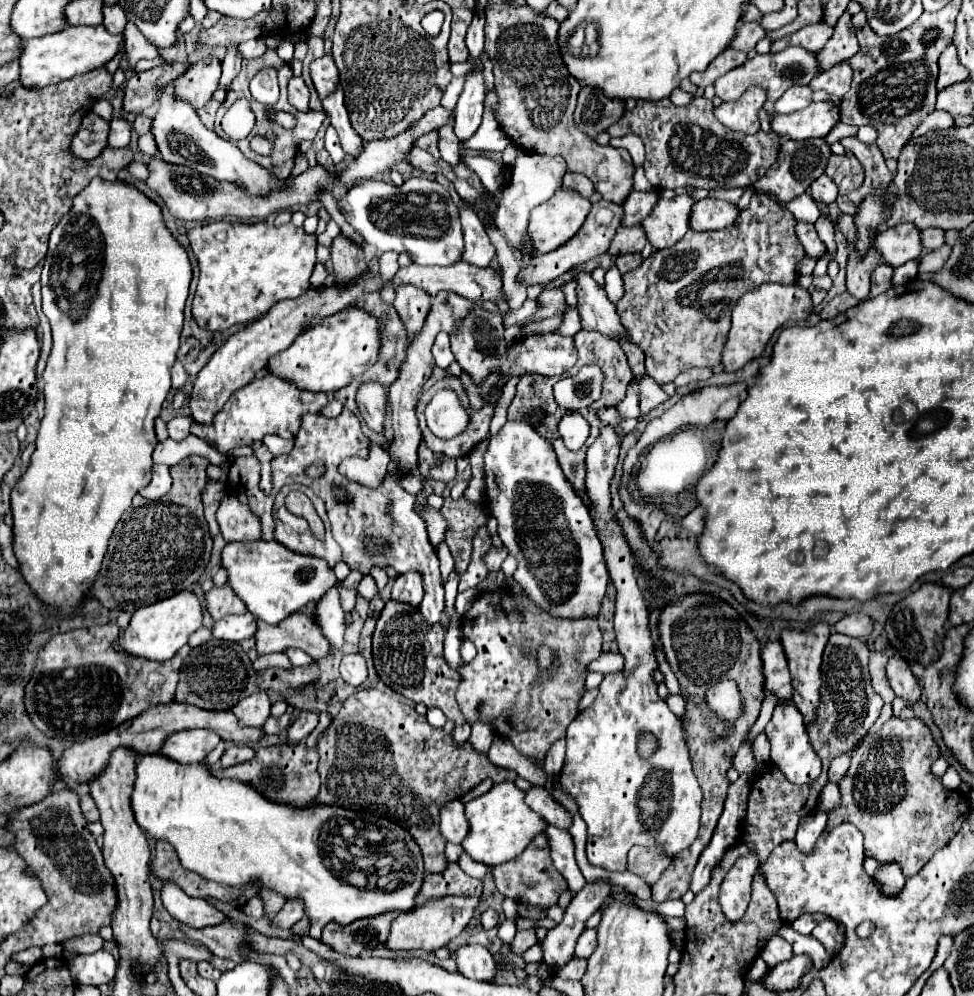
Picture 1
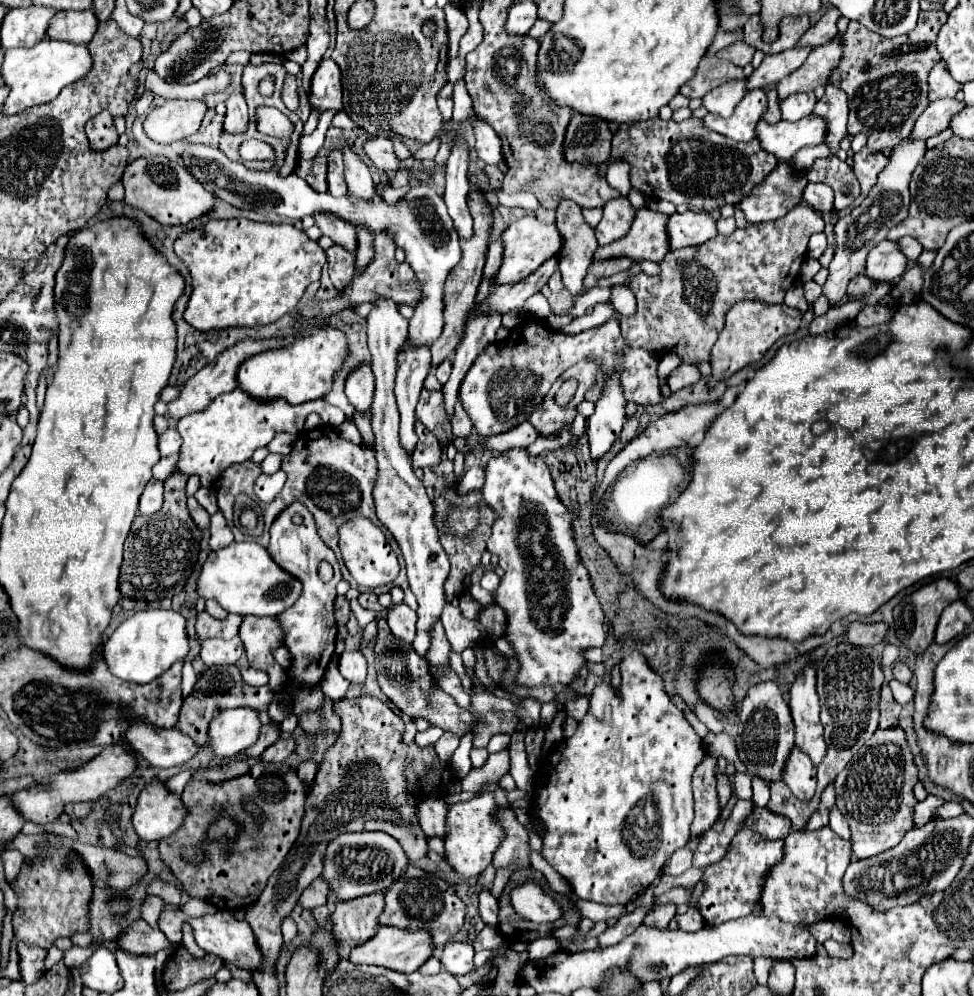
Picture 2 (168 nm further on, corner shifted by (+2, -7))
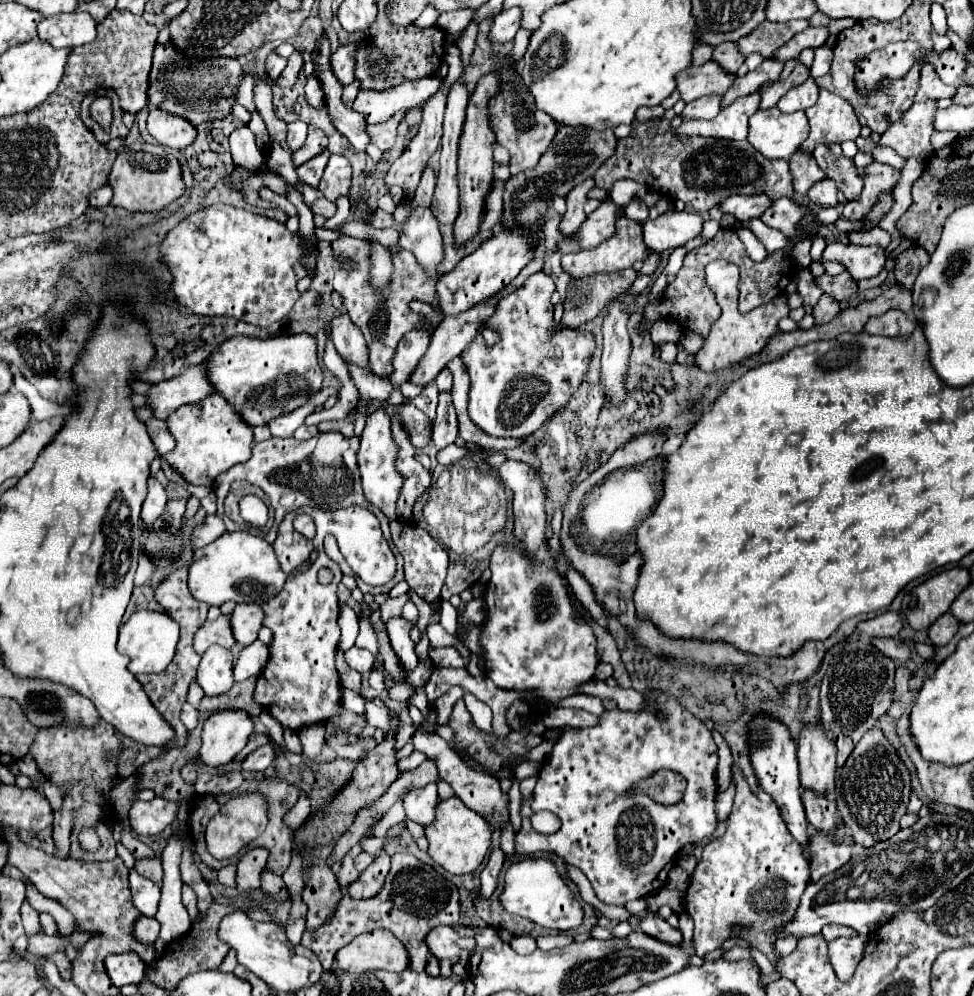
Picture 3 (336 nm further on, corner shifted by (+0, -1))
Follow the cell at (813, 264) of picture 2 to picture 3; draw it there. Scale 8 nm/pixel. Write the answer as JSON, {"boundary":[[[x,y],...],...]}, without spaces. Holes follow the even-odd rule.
{"boundary":[[[831,242],[827,244],[821,256],[821,262],[825,260],[843,262],[849,274],[855,280],[861,280],[861,278],[877,276],[885,268],[887,256],[885,256],[885,248],[881,246],[855,246],[855,244]]]}

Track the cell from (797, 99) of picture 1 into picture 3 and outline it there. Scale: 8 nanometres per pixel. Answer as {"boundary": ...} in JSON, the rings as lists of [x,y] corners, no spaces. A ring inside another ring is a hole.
{"boundary":[[[809,78],[807,82],[791,88],[777,104],[777,108],[781,112],[797,112],[797,110],[807,110],[809,106],[813,106],[817,102],[819,96],[819,88],[815,84],[813,78]]]}

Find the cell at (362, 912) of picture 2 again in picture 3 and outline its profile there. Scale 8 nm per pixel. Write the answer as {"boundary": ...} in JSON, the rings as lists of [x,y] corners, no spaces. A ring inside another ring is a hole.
{"boundary":[[[381,852],[375,862],[363,870],[357,878],[357,882],[353,882],[349,888],[347,888],[347,894],[357,900],[357,898],[371,898],[371,896],[377,896],[383,888],[383,882],[385,882],[385,876],[389,872],[389,862],[391,862],[391,856],[387,852]]]}

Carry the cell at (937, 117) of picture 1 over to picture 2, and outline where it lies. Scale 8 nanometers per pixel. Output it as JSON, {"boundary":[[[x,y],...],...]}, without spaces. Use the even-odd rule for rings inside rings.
{"boundary":[[[903,140],[901,144],[897,144],[893,148],[893,154],[889,158],[887,168],[879,174],[877,184],[873,186],[873,190],[869,192],[869,196],[861,202],[861,206],[853,208],[847,216],[839,218],[835,224],[835,238],[837,238],[837,250],[835,250],[835,258],[829,264],[829,278],[823,286],[823,296],[827,296],[829,304],[839,304],[845,298],[845,286],[849,284],[849,278],[855,278],[857,274],[863,274],[865,270],[865,254],[869,254],[869,250],[873,246],[877,246],[877,242],[887,238],[887,232],[891,230],[891,226],[897,226],[901,220],[907,218],[907,210],[909,210],[909,180],[913,170],[917,168],[917,164],[921,162],[921,158],[925,156],[925,142],[907,142]]]}

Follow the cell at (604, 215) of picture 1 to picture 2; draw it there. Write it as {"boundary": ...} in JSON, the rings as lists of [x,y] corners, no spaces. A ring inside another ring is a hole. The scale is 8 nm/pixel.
{"boundary":[[[557,256],[551,258],[549,262],[545,262],[543,266],[539,266],[537,272],[533,272],[529,278],[523,278],[519,282],[513,282],[513,284],[505,284],[505,286],[499,286],[495,288],[489,298],[485,298],[479,308],[477,308],[477,314],[485,314],[489,310],[497,310],[501,314],[505,312],[511,312],[511,310],[517,310],[517,308],[523,308],[525,300],[533,294],[537,294],[545,282],[549,280],[549,276],[555,272],[557,268]]]}

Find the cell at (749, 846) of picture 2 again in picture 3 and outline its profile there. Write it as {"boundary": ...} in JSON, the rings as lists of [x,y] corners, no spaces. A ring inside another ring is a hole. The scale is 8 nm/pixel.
{"boundary":[[[733,766],[733,774],[737,792],[727,832],[703,850],[685,892],[685,910],[695,920],[693,940],[699,958],[721,948],[729,938],[729,926],[745,924],[751,928],[743,938],[771,962],[777,962],[779,954],[773,952],[773,930],[793,918],[809,882],[809,860],[803,848],[799,848],[799,842],[787,832],[777,804],[757,800],[737,766]]]}

